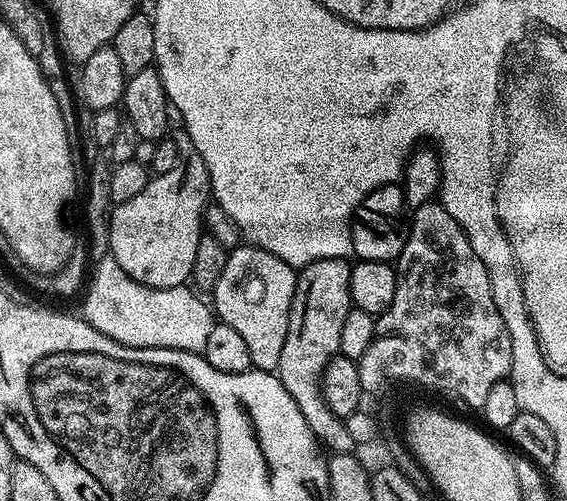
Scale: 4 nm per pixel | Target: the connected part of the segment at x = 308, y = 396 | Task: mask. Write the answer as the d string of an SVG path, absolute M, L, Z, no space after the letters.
M343 258L318 260L303 267L296 275L294 304L290 308L290 328L286 328L286 344L282 344L282 360L278 360L278 375L282 388L290 392L298 412L310 424L310 432L325 451L332 454L351 454L357 444L350 436L344 419L334 416L324 399L322 380L326 364L340 353L342 323L346 312L354 307L350 296L352 266Z

